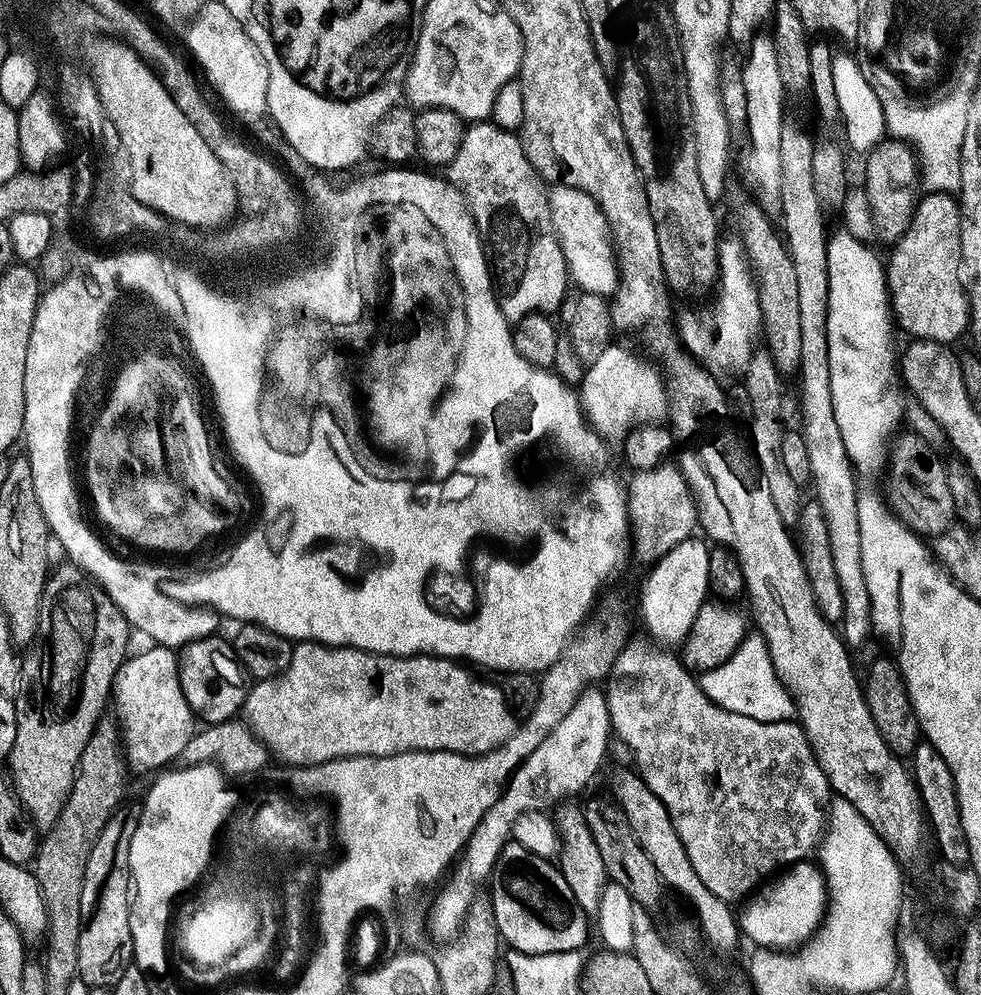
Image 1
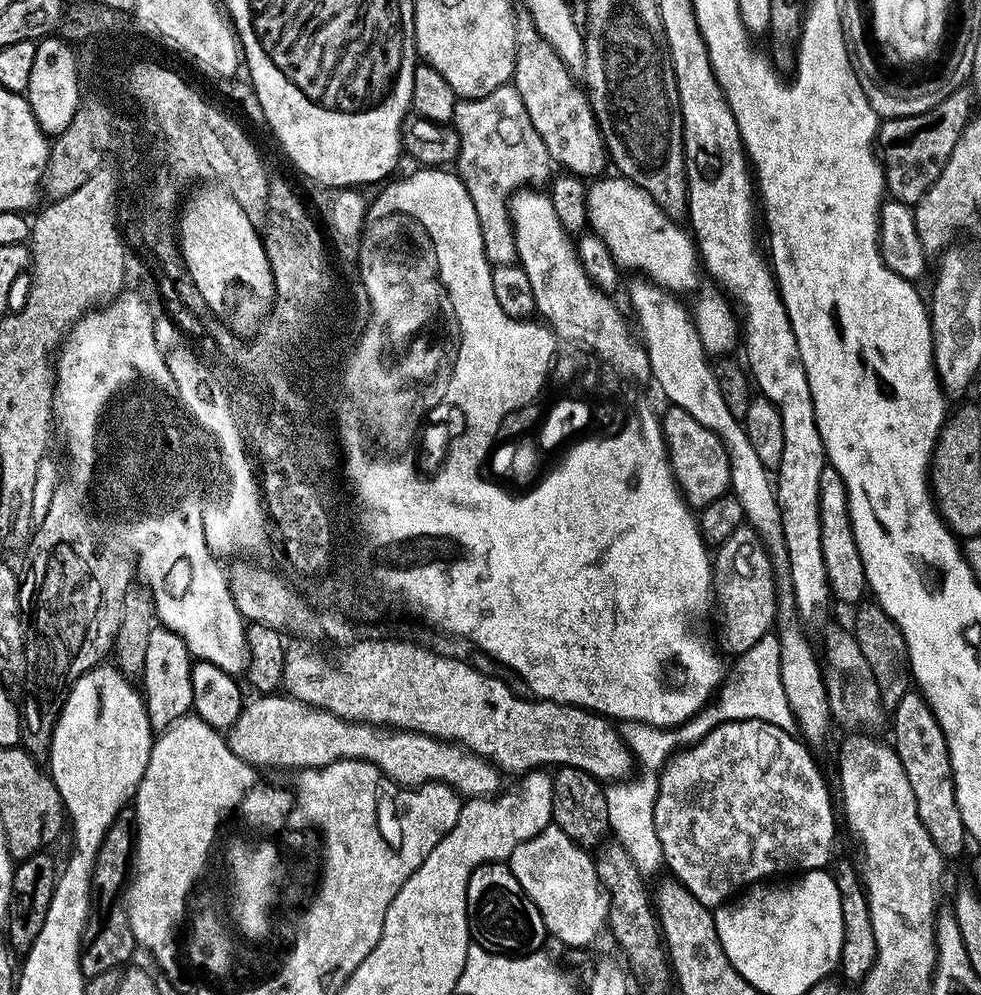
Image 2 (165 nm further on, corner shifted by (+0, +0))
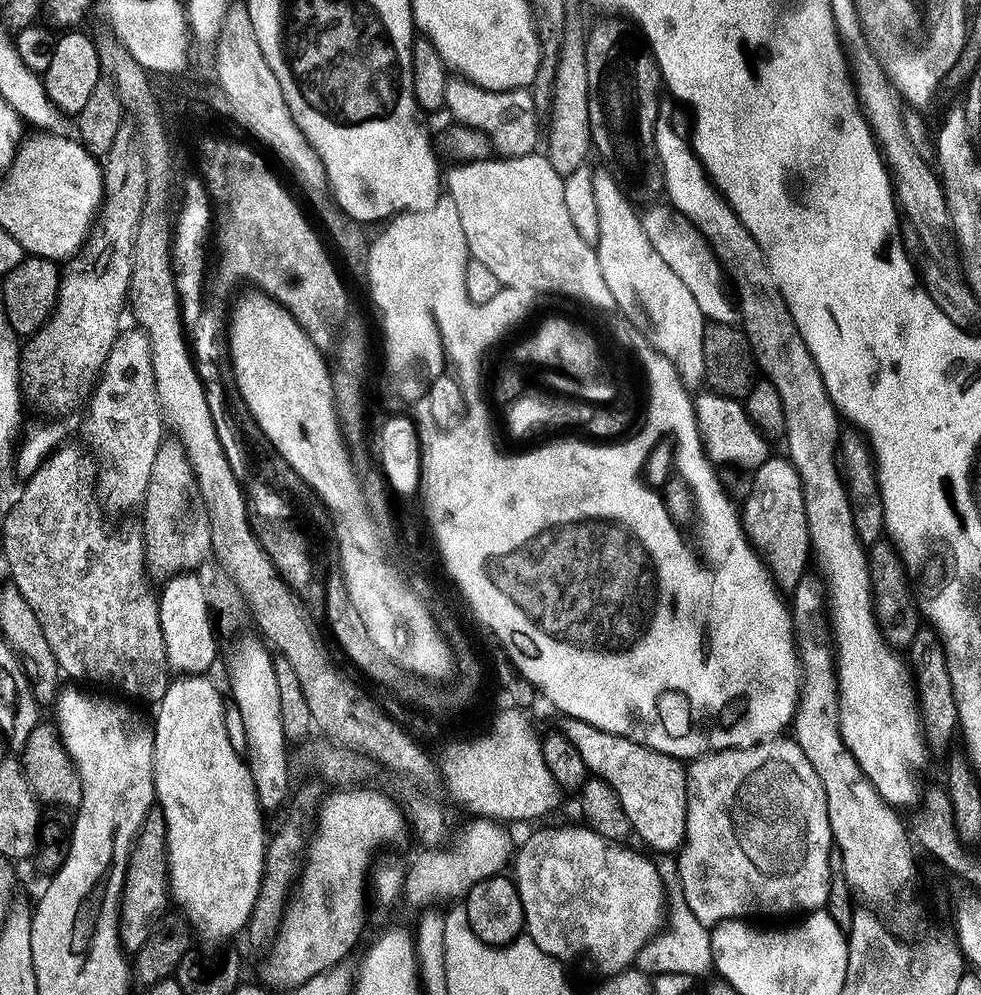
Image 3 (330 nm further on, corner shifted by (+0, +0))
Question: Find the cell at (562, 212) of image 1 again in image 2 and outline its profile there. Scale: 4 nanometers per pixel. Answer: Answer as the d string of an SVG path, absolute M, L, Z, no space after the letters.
M612 174L609 180L604 179L593 179L587 185L587 223L590 225L591 231L600 236L602 242L606 242L606 246L617 265L624 270L629 268L632 272L640 272L636 274L651 280L654 284L663 286L673 294L692 291L692 293L695 293L701 287L699 284L702 268L698 263L698 249L689 229L687 227L679 228L676 225L679 223L673 217L667 216L650 198L650 194L646 194L646 190L642 190L626 177Z

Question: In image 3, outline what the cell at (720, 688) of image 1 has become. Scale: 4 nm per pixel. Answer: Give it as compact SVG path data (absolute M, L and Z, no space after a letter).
M663 857L657 865L660 880L664 884L666 895L666 928L661 929L656 937L642 948L635 956L634 966L644 975L655 976L704 976L713 969L711 929L694 917L686 905L682 894L680 878L677 874L676 861Z

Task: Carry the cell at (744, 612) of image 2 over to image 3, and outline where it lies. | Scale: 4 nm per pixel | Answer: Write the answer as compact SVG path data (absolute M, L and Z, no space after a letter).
M783 455L771 456L761 460L752 472L753 489L739 509L740 522L749 544L764 561L777 589L791 594L806 575L807 568L804 567L810 564L804 487L791 460Z

